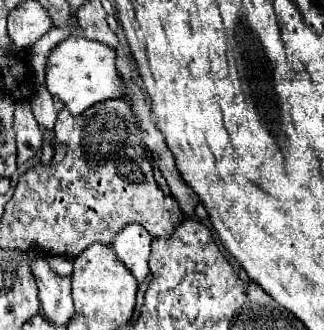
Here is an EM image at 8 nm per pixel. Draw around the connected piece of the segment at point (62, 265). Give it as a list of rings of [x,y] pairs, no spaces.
[[[47,257],[47,261],[57,275],[71,275],[73,271],[73,261],[67,257]]]

